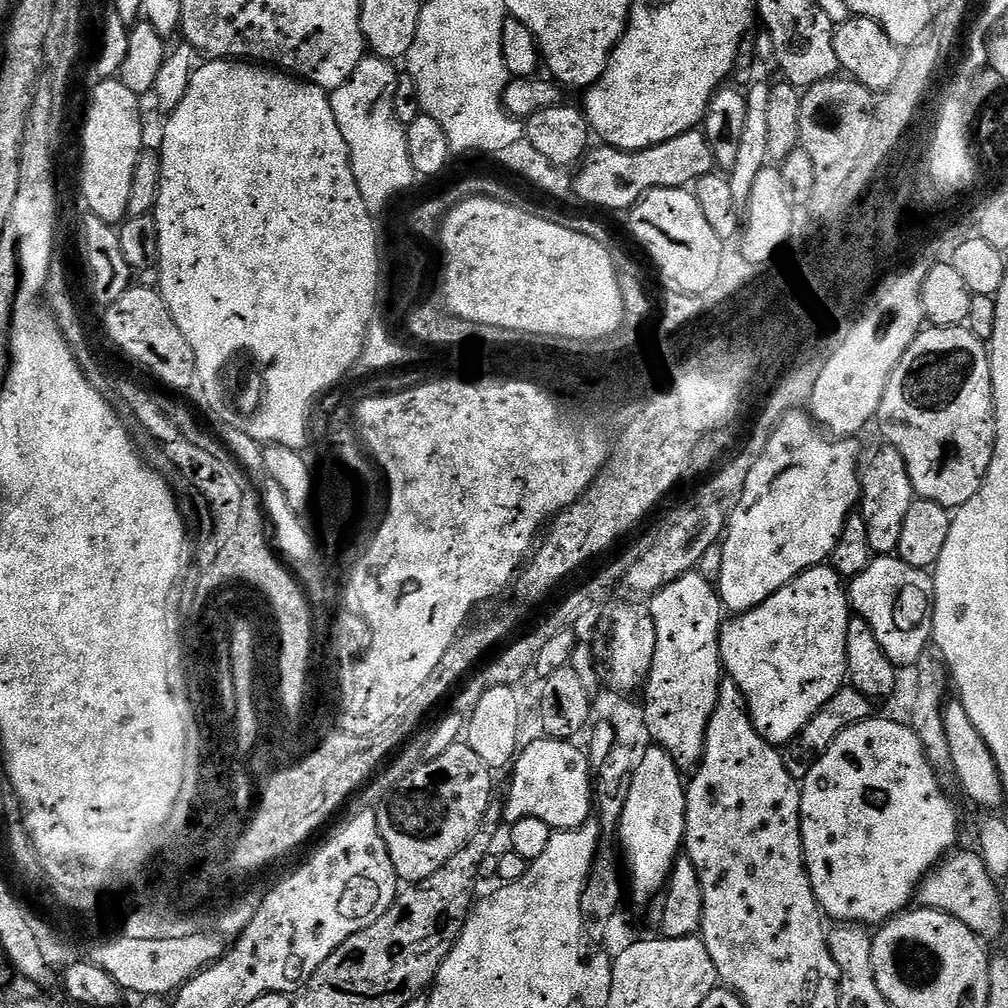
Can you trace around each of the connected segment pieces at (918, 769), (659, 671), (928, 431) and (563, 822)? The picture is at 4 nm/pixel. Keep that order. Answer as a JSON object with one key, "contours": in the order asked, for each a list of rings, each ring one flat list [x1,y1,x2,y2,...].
{"contours":[[[863,720,838,734,834,742,825,750,819,762,806,774,800,790,800,829,804,843,804,864,808,867,808,877,816,895,816,902,825,917,833,916,836,922,855,924,857,926,879,926,888,923,894,916,900,915,913,903,919,886,929,872,939,865,957,847,956,839,960,836,960,816,952,805,952,800,944,796,940,789,941,777,932,769,931,762,926,758,922,742,918,734,907,723,900,720]],[[699,571,688,572,682,578,670,582,651,597,650,611,656,627,656,653,652,673,646,681,648,697,642,700,645,722,651,739,672,755,681,770,692,770,704,757,704,739,714,706,720,697,722,665,720,662,720,629,722,605,719,591,713,581,701,576]],[[957,326,955,328,925,327,916,335,914,342,910,342,910,346,906,350,906,354,902,354,898,366,894,366,894,370,886,382,886,390,882,394,880,409,876,412,876,420,878,425,880,424,881,434,888,439,885,441,891,447,896,448,898,454,902,454,902,462,906,462,906,470,910,474,912,491,919,499,938,502,942,507,949,510,961,508,963,504,970,502,970,498,974,498,974,494,978,494,978,490,986,478,986,470,992,461,994,442,996,441,996,423,994,422,994,410,992,409,990,362,988,361,988,350,985,341,978,339,974,333,964,326]],[[539,738,519,749,511,765,512,781,508,784,508,801,502,804,502,816,509,825,522,818,542,818,554,830,580,828,589,823,594,812,590,756,572,740]]]}

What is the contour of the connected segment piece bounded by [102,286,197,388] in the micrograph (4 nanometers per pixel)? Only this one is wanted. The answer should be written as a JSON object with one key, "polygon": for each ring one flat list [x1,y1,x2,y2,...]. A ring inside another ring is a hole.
{"polygon":[[129,286,126,294,109,308,103,309,104,328,108,336,133,360,152,376,157,376,168,388,188,388,197,383,194,350,186,342,178,322,170,314,159,291]]}

